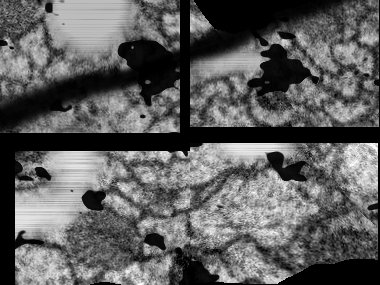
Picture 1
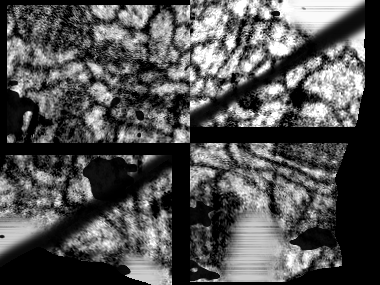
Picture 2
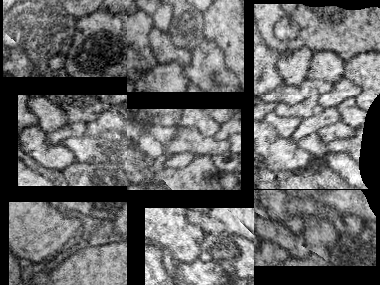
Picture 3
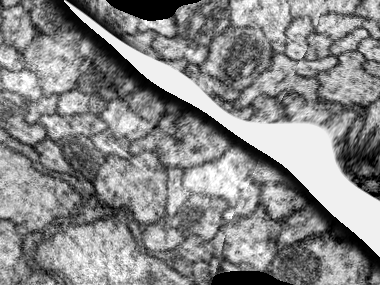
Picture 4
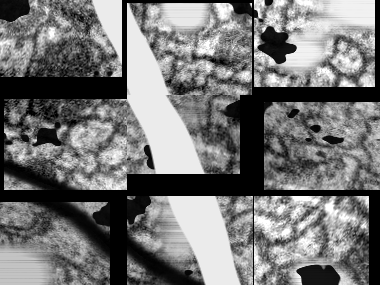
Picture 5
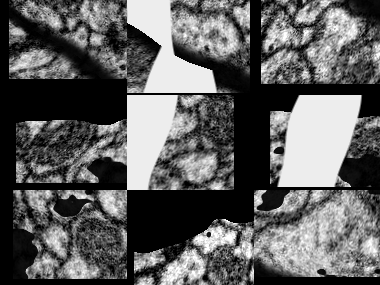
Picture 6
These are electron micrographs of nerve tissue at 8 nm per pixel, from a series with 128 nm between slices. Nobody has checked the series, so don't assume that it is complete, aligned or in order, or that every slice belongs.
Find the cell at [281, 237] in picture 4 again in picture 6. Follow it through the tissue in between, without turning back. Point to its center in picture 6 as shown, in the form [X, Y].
[277, 35]

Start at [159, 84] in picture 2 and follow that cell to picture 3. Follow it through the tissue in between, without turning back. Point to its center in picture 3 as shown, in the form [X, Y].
[164, 134]

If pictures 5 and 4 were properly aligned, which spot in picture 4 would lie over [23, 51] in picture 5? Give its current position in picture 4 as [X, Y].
[76, 50]

